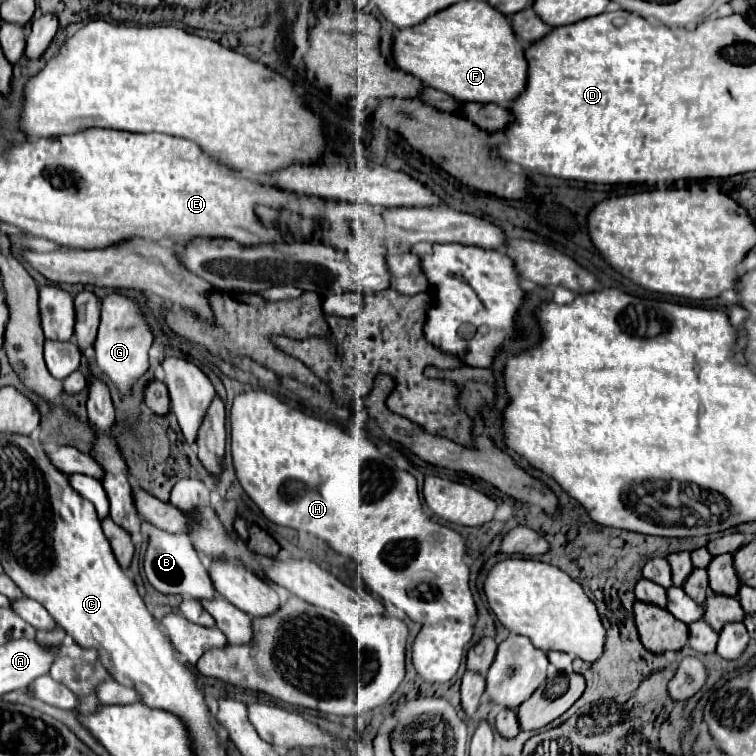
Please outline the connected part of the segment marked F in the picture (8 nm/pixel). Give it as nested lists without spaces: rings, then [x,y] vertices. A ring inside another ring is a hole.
[[[460,1],[444,9],[444,13],[428,17],[428,21],[424,21],[424,25],[418,25],[416,29],[400,29],[392,41],[390,53],[398,67],[422,79],[426,87],[450,93],[460,101],[496,103],[508,107],[520,97],[528,81],[528,61],[524,55],[524,47],[520,45],[512,29],[512,21],[504,13],[488,5],[488,1]]]

